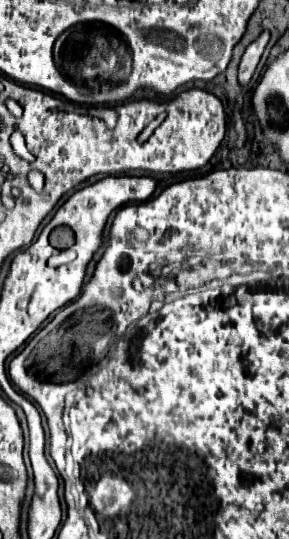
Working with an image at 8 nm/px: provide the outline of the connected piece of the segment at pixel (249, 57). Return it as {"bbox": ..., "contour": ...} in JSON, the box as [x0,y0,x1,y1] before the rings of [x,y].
{"bbox":[238,30,270,86],"contour":[[[264,30],[264,32],[260,34],[260,38],[254,40],[254,42],[246,48],[246,52],[244,52],[244,56],[242,56],[242,62],[240,62],[240,68],[238,68],[238,80],[240,80],[242,86],[246,86],[246,84],[250,82],[250,78],[254,76],[256,66],[258,66],[262,54],[264,54],[264,48],[266,48],[268,40],[270,40],[270,32]]]}

